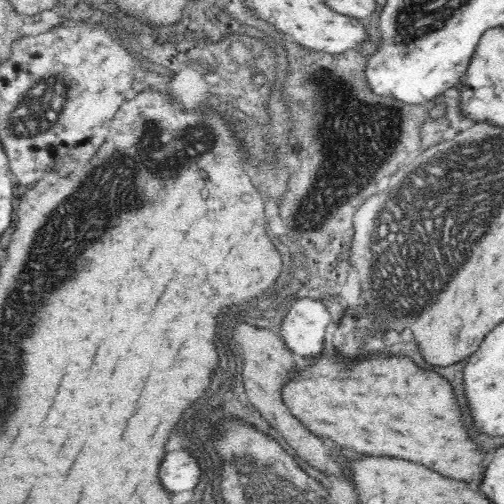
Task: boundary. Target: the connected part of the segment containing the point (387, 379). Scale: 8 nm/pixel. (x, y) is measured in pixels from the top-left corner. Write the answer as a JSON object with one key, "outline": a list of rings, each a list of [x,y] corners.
{"outline":[[[330,350],[308,362],[312,364],[312,372],[296,372],[290,384],[284,388],[282,396],[290,412],[294,412],[294,416],[298,416],[298,420],[302,420],[302,424],[306,424],[306,428],[310,428],[316,436],[332,438],[340,446],[352,448],[362,454],[366,452],[372,456],[392,456],[418,462],[454,480],[468,482],[482,478],[486,456],[480,444],[470,438],[464,410],[458,404],[454,388],[450,388],[450,382],[444,376],[422,370],[414,364],[412,358],[392,358],[392,354],[384,358],[366,358],[348,366]]]}

